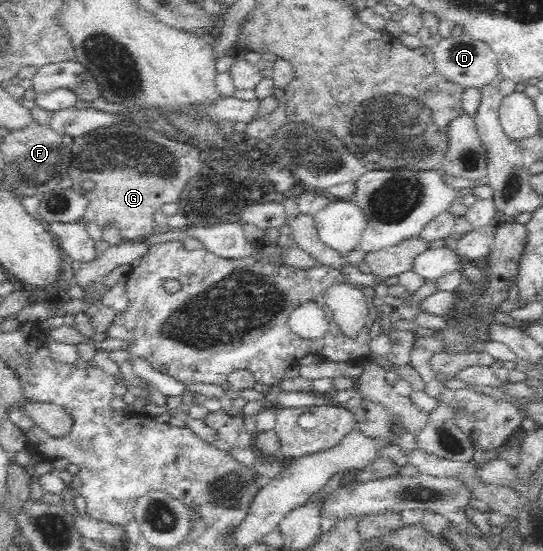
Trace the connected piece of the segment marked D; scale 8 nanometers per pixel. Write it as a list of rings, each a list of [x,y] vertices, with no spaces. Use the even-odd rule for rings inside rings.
[[[455,24],[450,36],[441,37],[433,48],[432,55],[435,57],[437,69],[444,74],[446,80],[464,88],[465,86],[479,88],[499,75],[496,54],[489,47],[489,43],[467,35],[463,32],[463,26],[459,24]]]

